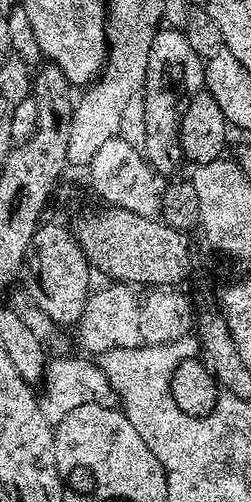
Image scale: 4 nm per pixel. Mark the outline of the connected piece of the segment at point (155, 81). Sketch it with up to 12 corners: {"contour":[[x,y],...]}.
{"contour":[[158,29],[143,87],[145,161],[182,161],[181,113],[204,87],[182,29]]}

